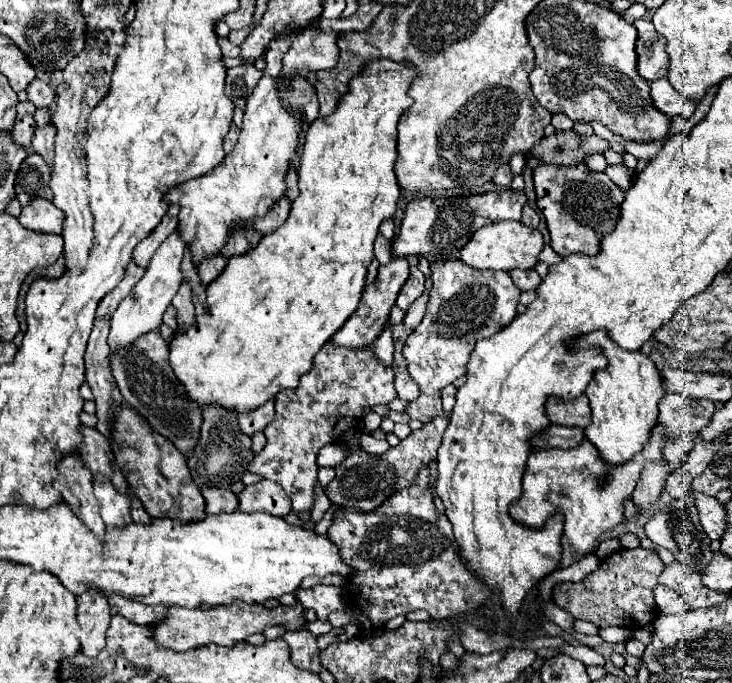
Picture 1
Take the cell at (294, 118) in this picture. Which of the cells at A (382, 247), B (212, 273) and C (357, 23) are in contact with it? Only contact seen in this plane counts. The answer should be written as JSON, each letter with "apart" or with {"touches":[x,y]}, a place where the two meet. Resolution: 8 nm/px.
{"A":"apart","B":{"touches":[208,258]},"C":"apart"}

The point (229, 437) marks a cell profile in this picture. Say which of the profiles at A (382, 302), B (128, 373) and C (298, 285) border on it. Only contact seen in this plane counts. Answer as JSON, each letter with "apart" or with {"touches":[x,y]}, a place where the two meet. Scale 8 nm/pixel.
{"A":"apart","B":{"touches":[199,434]},"C":{"touches":[221,407]}}

